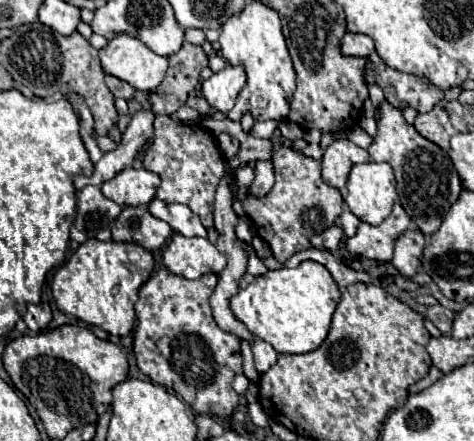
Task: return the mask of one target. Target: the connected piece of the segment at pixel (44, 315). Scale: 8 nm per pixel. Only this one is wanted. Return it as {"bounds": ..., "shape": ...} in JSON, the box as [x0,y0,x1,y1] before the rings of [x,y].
{"bounds":[23,303,51,332],"shape":[[[47,303],[28,304],[27,311],[23,316],[27,327],[35,332],[44,330],[48,327],[51,319],[51,308]]]}

